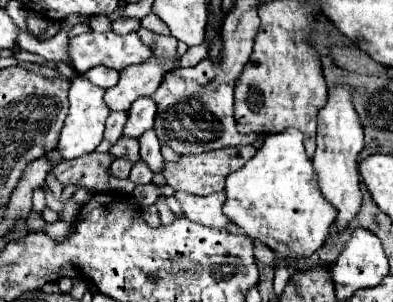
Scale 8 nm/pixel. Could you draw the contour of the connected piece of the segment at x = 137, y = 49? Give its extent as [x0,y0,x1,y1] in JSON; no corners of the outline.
[71,32,151,74]

